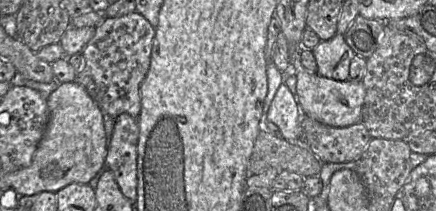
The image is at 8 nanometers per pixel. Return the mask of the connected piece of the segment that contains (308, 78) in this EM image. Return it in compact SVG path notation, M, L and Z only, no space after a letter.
M289 44L290 64L296 70L296 91L298 103L310 118L332 127L348 127L361 122L362 106L366 96L366 88L361 81L337 81L308 72L301 63L301 44Z

